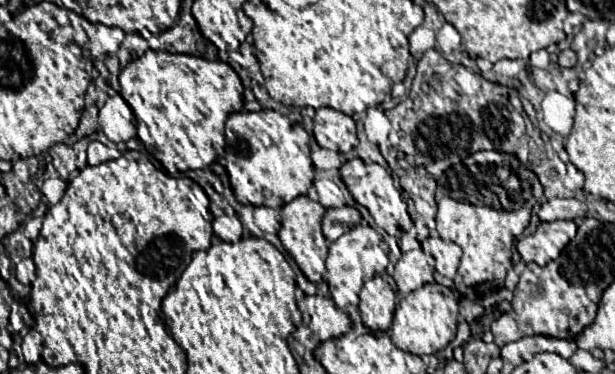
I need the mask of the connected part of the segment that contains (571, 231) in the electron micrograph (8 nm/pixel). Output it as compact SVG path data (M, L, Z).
M573 221L541 223L535 233L518 241L517 250L523 262L535 262L539 266L545 266L559 257L563 247L576 233L577 225Z

